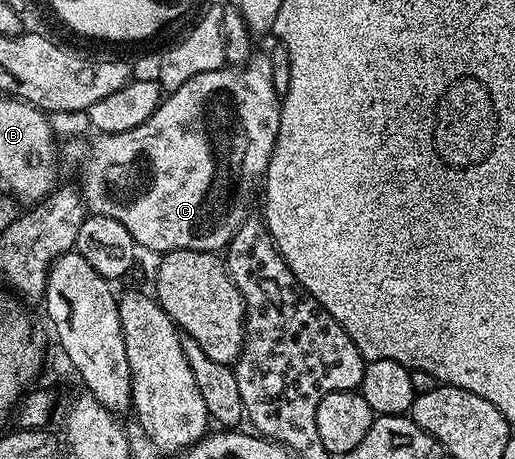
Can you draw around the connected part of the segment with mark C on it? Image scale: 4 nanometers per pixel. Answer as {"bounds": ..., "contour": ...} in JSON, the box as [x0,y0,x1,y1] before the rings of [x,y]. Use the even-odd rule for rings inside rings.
{"bounds":[72,53,281,256],"contour":[[[253,53],[247,64],[239,68],[223,68],[221,70],[202,72],[192,79],[186,80],[176,91],[169,93],[161,101],[157,110],[138,128],[130,132],[118,132],[117,134],[95,135],[93,142],[88,142],[85,146],[80,146],[73,152],[72,158],[76,161],[76,166],[80,169],[80,182],[78,189],[84,195],[84,205],[88,207],[92,214],[113,217],[118,220],[130,236],[136,242],[137,247],[145,246],[148,250],[157,250],[157,255],[163,256],[169,250],[210,250],[220,252],[227,247],[228,242],[236,234],[236,229],[249,217],[248,205],[252,202],[252,193],[257,193],[262,179],[268,173],[268,161],[274,152],[274,144],[278,136],[280,127],[280,104],[281,95],[276,93],[274,84],[274,71],[270,68],[271,53]]]}

